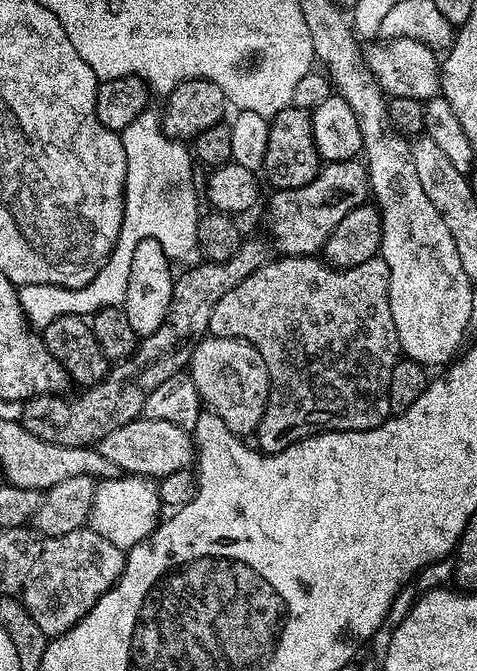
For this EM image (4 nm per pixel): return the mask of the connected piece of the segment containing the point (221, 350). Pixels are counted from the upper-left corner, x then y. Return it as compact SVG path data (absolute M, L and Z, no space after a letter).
M225 336L203 337L192 350L188 373L201 403L218 414L232 433L239 436L255 433L268 401L269 371L261 352L253 344Z

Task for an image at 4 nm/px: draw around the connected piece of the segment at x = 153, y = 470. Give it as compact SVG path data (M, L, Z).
M141 418L126 422L126 426L118 426L106 438L102 438L98 445L102 458L114 462L116 468L123 473L133 476L161 478L175 472L183 473L184 467L191 465L194 460L194 445L192 437L187 431L174 422L162 422Z

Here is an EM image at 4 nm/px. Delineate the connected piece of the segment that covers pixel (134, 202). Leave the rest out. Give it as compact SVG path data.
M151 114L134 118L119 137L122 150L126 150L124 217L118 242L108 255L107 271L127 274L130 258L134 258L134 246L143 240L156 240L169 260L179 262L196 248L198 222L202 215L199 198L192 192L184 192L184 187L192 180L189 145L165 136L161 117Z

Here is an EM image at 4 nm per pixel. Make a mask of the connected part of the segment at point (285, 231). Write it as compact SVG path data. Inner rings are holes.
M359 159L334 160L321 167L314 182L297 188L282 188L271 194L267 235L275 251L277 248L280 256L316 256L330 238L334 226L338 226L350 210L359 208L369 199L368 169Z

